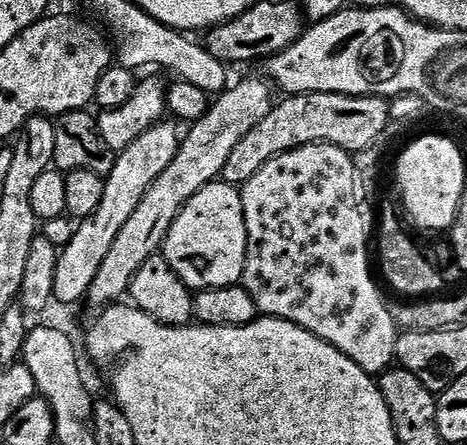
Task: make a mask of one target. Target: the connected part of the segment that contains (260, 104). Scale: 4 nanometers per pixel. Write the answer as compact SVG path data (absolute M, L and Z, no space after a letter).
M243 79L232 91L227 91L219 100L212 102L203 114L203 118L190 124L191 132L182 136L177 157L173 157L173 165L157 177L157 181L141 197L141 205L133 209L133 217L125 221L121 233L117 233L117 241L109 248L105 261L101 261L101 269L97 269L97 277L93 277L93 285L89 289L86 302L92 303L95 309L102 309L118 304L119 299L128 294L134 275L138 273L150 258L158 256L163 249L163 242L173 225L173 221L198 191L205 185L216 182L225 169L225 161L241 139L265 117L269 117L273 106L270 82L259 79Z

